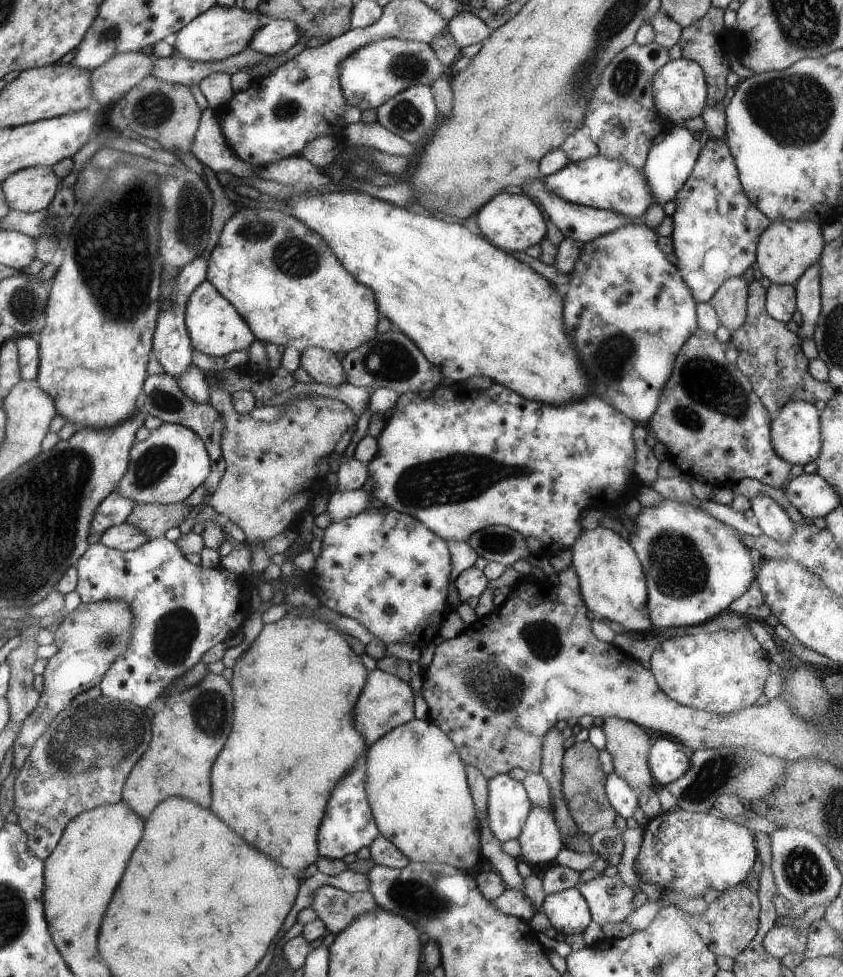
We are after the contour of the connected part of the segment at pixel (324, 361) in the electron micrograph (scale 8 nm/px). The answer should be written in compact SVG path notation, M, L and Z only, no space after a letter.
M319 347L303 349L299 355L299 368L302 367L315 382L337 386L344 383L341 363L335 353Z

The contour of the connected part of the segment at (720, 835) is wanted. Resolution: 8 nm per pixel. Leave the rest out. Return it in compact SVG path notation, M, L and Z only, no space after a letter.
M671 809L659 814L655 821L648 819L642 828L642 840L633 861L633 869L638 880L653 884L661 895L664 892L677 895L672 897L672 902L701 897L705 888L713 888L721 892L743 881L747 877L747 872L751 870L753 862L759 858L755 838L757 834L752 829L738 824L737 821L717 818L707 812L691 814L681 809Z

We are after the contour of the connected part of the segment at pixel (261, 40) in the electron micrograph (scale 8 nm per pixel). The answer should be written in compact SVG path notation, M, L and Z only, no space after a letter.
M289 19L269 20L261 29L253 33L248 47L253 52L265 55L280 55L291 48L300 37L296 24Z

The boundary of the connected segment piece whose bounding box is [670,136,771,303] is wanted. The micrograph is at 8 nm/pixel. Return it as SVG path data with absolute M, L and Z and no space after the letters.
M725 136L705 142L705 145L698 152L697 160L694 162L689 176L679 187L679 190L672 198L675 209L672 213L672 233L670 238L673 245L673 254L680 274L684 282L692 291L693 298L697 303L709 301L712 294L720 288L721 284L729 277L741 275L741 272L756 260L755 246L757 238L771 224L768 219L756 206L753 206L748 195L744 193L739 179L739 171L736 169L736 161L732 157Z

